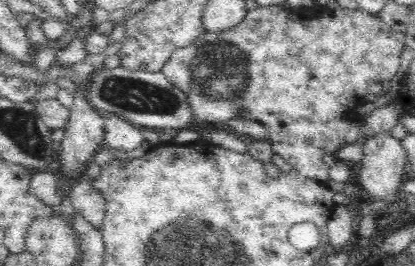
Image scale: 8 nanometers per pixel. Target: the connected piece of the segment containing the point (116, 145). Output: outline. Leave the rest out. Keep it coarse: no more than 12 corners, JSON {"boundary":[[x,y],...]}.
{"boundary":[[105,116],[105,146],[133,151],[143,143],[140,127]]}

